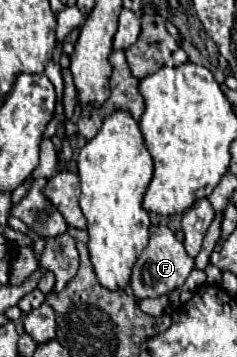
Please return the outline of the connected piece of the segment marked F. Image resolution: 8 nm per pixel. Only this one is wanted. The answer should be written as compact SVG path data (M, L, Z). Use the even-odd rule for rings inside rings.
M152 225L150 243L146 245L146 249L140 253L140 257L134 263L130 285L138 299L158 297L182 287L192 269L194 269L194 259L188 257L188 253L184 251L184 245L176 239L174 231L170 231L168 225Z

